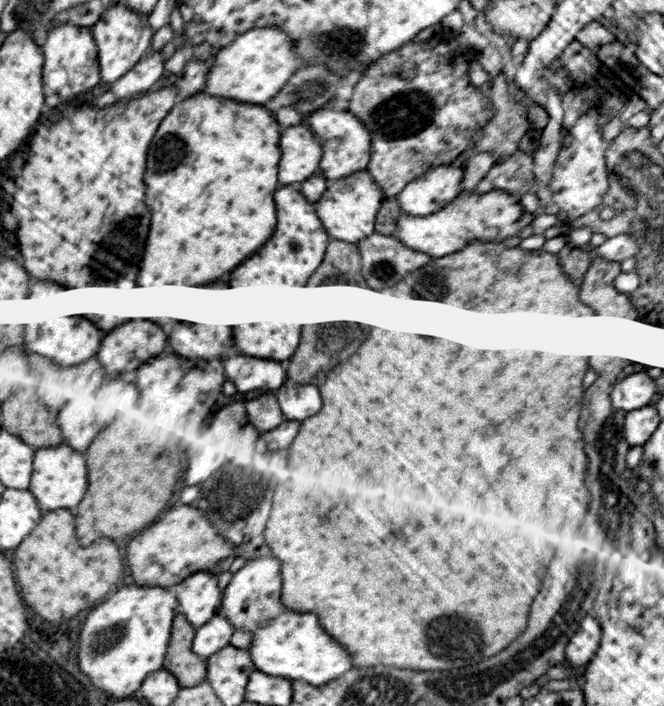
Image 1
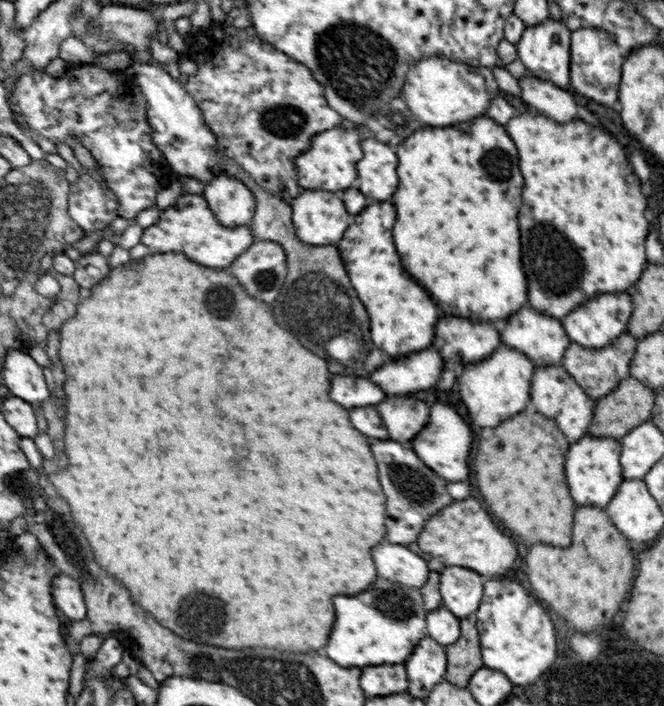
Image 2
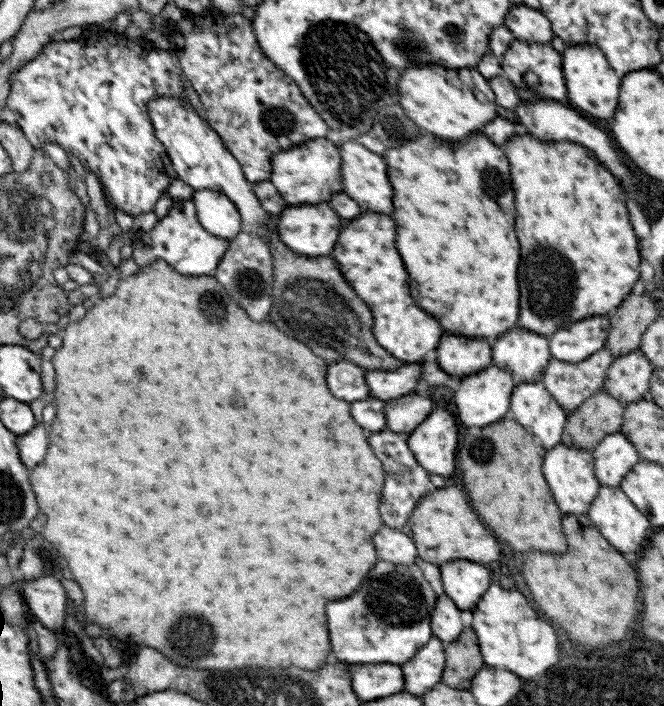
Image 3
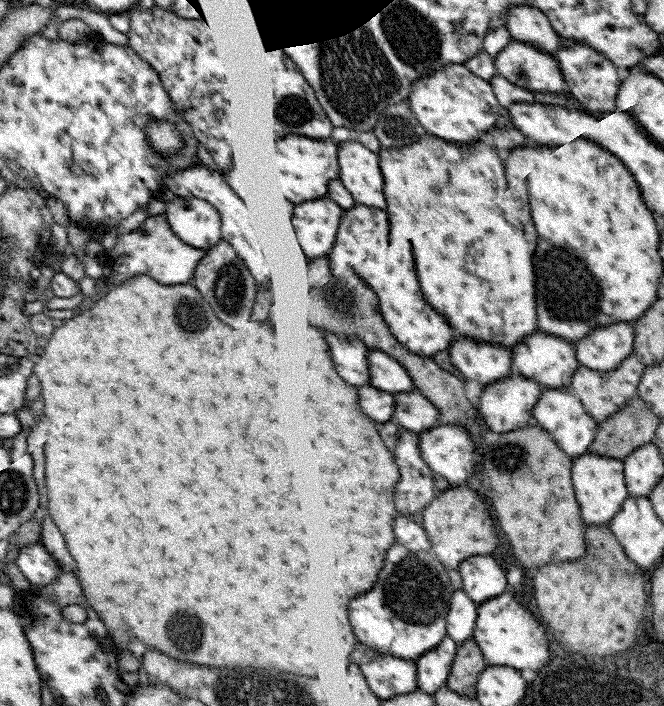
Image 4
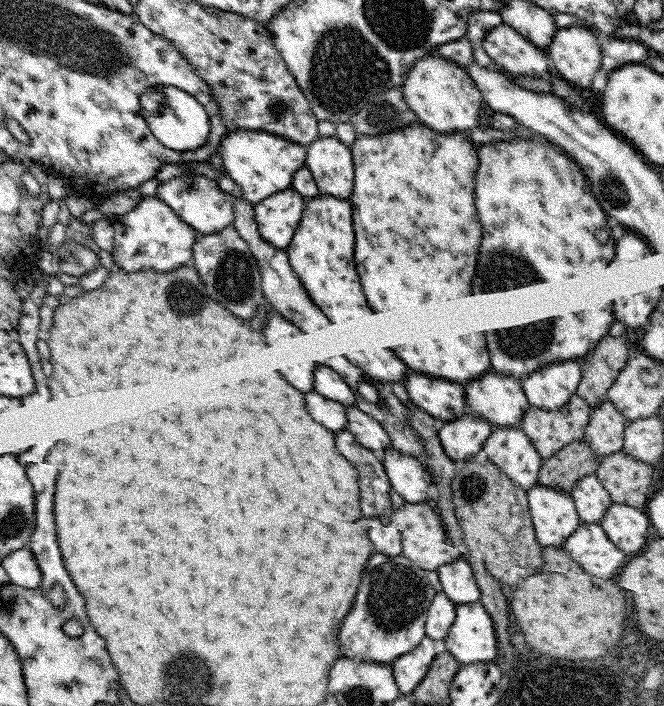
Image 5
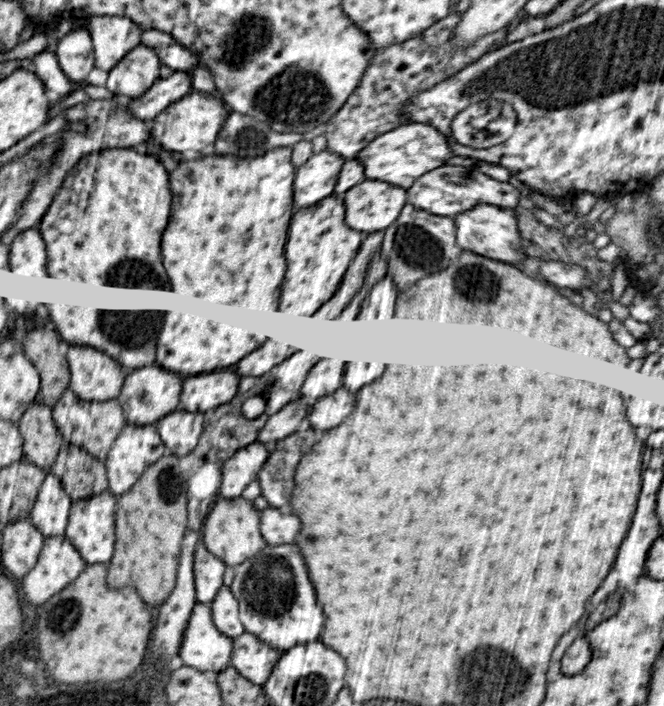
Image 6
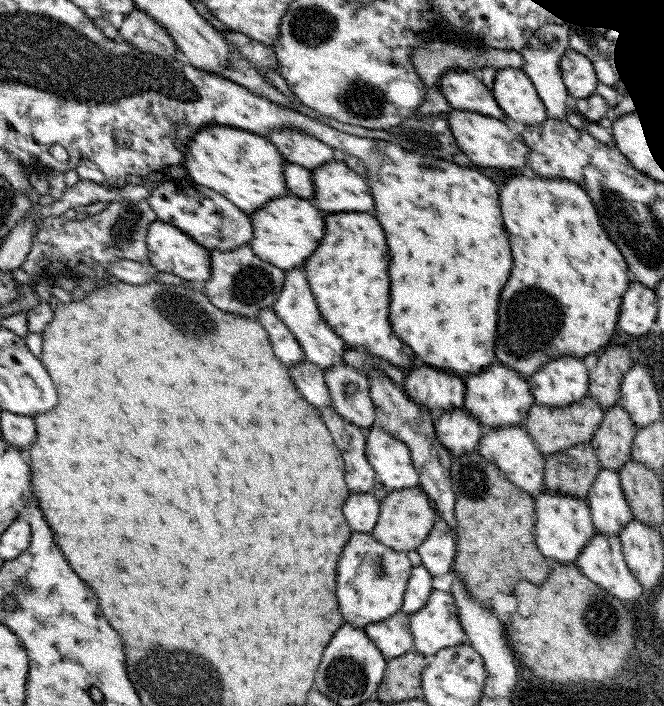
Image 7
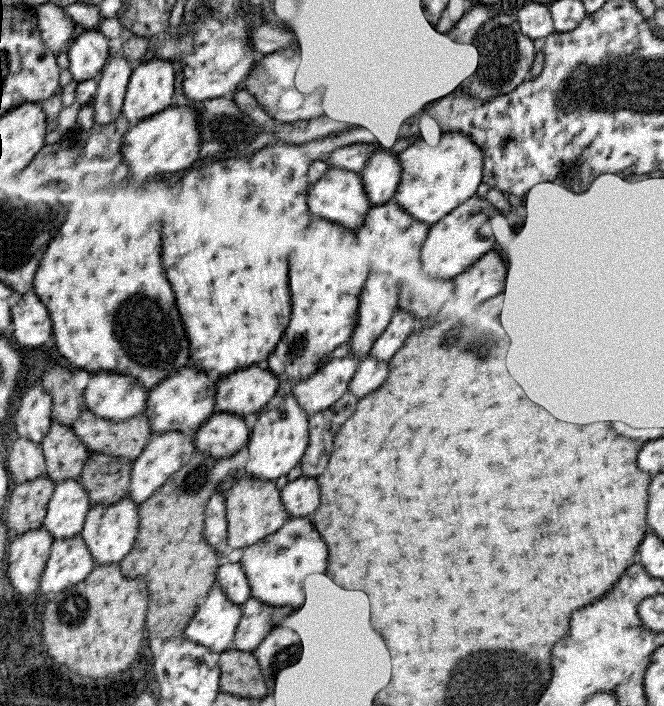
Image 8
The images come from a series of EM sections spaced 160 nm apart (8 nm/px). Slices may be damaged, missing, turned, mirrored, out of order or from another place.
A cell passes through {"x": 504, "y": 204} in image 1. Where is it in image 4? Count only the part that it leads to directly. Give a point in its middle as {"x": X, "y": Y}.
{"x": 155, "y": 250}

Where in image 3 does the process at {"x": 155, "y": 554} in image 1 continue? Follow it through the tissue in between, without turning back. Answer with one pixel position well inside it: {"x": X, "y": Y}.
{"x": 445, "y": 527}

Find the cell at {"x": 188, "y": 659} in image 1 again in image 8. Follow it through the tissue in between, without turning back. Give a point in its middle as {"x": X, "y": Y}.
{"x": 238, "y": 672}

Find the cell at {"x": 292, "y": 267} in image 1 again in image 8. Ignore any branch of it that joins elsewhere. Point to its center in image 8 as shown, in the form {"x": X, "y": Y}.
{"x": 325, "y": 278}

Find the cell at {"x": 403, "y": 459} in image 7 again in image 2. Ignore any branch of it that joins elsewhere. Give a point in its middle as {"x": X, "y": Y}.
{"x": 444, "y": 446}

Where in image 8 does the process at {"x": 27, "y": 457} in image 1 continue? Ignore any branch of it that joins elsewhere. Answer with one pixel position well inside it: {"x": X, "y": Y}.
{"x": 69, "y": 504}

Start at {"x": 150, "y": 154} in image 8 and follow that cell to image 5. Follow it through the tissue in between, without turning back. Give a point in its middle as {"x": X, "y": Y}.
{"x": 440, "y": 93}

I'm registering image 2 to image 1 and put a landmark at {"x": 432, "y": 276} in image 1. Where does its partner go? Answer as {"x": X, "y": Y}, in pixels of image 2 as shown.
{"x": 226, "y": 280}

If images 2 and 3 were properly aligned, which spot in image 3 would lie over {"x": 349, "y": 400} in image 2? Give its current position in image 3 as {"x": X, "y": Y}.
{"x": 362, "y": 398}

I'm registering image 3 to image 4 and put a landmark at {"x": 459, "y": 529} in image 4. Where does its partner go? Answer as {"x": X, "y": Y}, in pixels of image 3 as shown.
{"x": 437, "y": 527}

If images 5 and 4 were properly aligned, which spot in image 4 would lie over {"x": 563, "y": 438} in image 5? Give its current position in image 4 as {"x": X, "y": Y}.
{"x": 612, "y": 410}

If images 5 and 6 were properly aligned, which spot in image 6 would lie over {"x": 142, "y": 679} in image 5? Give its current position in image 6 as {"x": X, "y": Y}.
{"x": 527, "y": 672}

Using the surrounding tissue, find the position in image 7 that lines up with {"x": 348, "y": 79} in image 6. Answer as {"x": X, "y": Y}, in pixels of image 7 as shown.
{"x": 290, "y": 73}

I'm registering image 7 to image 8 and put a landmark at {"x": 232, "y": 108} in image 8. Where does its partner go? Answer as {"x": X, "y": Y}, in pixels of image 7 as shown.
{"x": 433, "y": 119}

